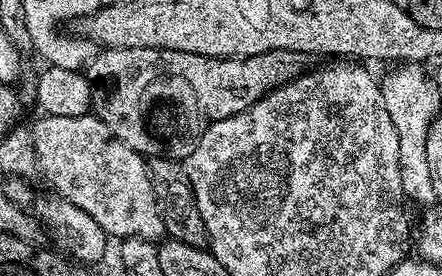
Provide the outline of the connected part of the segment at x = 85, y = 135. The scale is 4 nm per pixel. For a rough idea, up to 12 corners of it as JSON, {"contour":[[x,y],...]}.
{"contour":[[92,113],[38,117],[40,173],[117,240],[165,234],[146,159]]}

